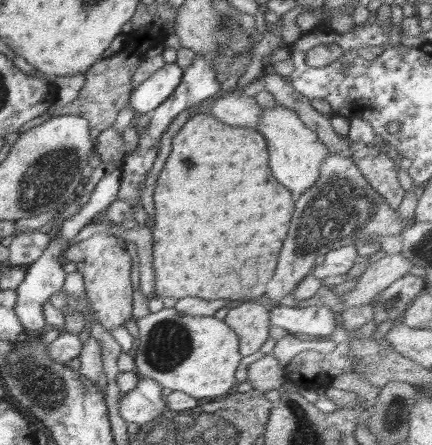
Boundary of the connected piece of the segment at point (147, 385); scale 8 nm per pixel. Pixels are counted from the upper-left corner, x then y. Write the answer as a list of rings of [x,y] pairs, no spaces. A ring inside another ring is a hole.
[[[139,378],[137,386],[131,392],[127,392],[125,397],[119,402],[119,414],[123,417],[125,422],[134,422],[140,427],[151,422],[154,418],[157,418],[161,414],[165,414],[167,409],[166,400],[163,397],[163,387],[154,380],[149,378]]]

